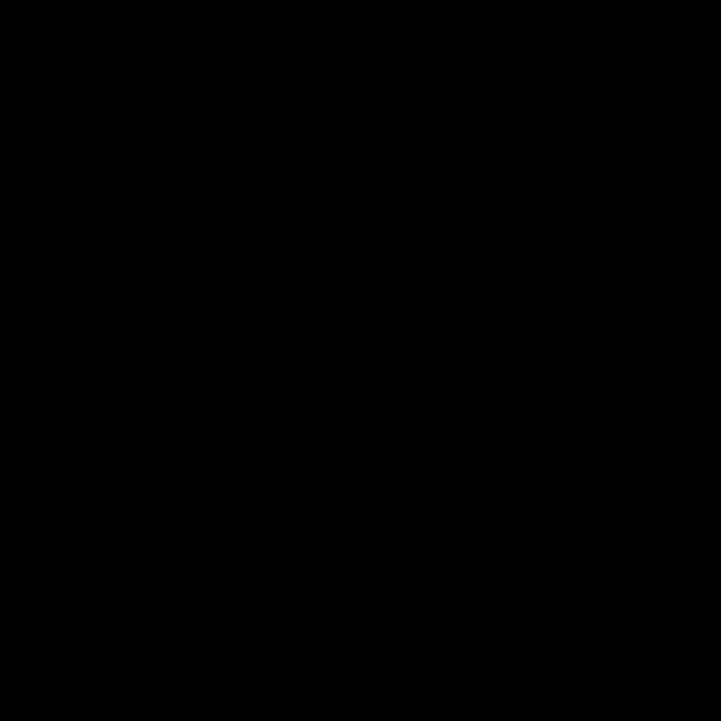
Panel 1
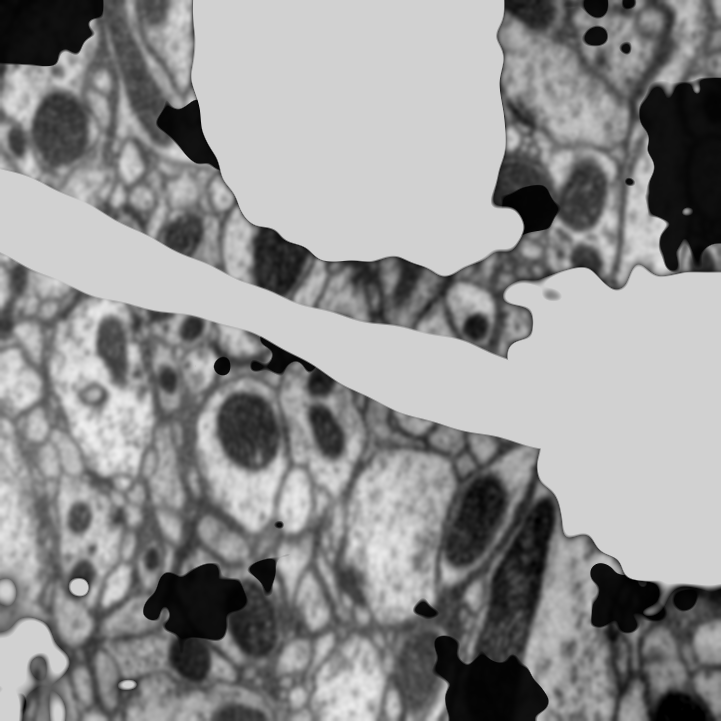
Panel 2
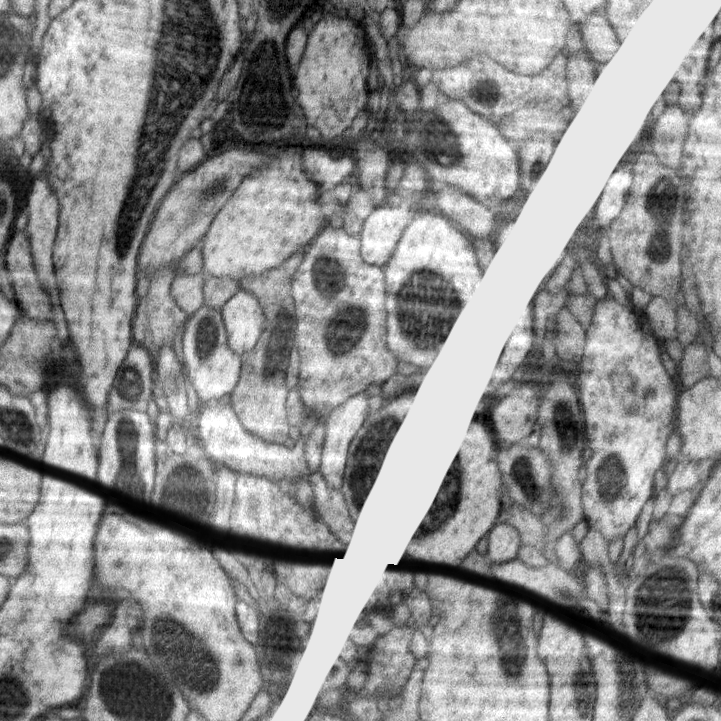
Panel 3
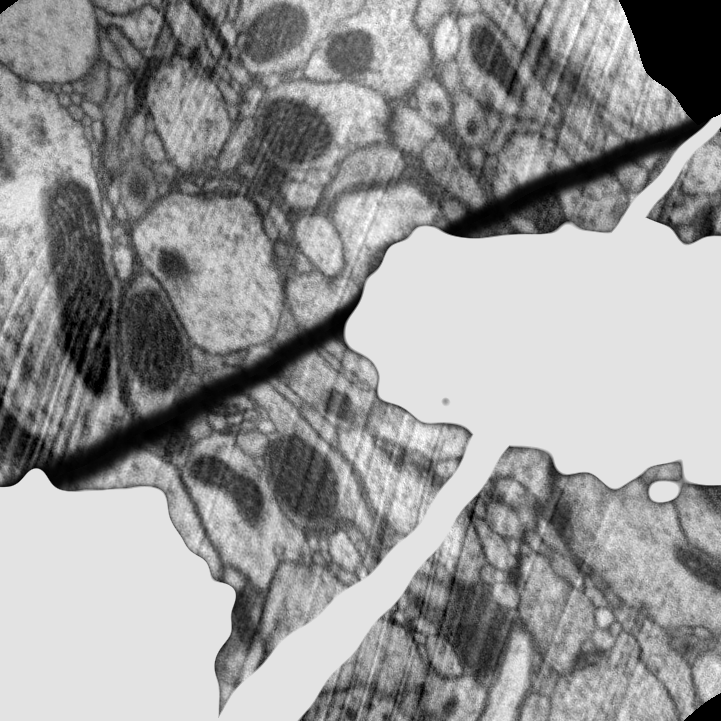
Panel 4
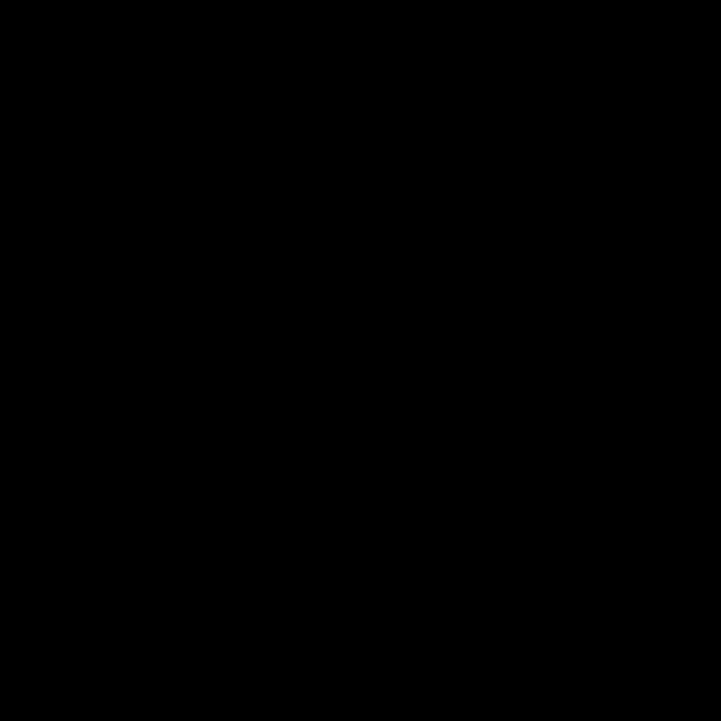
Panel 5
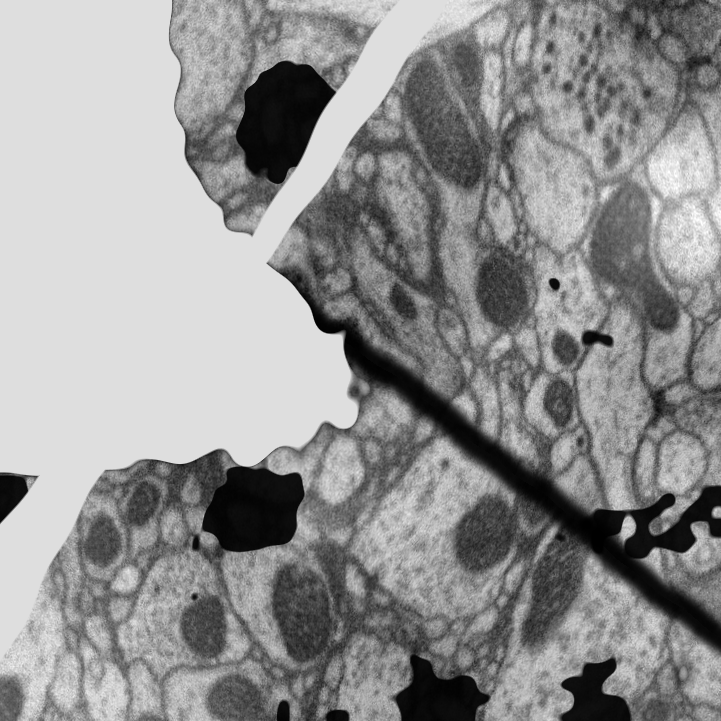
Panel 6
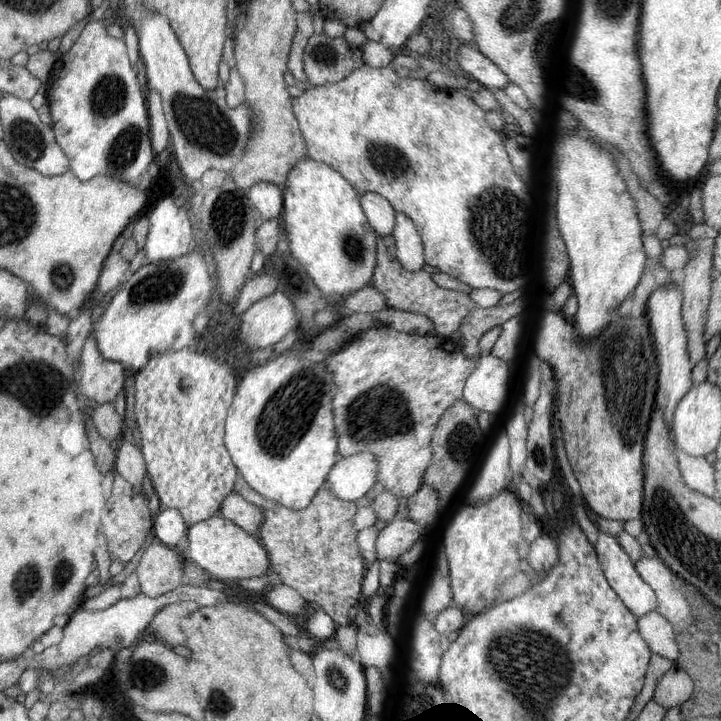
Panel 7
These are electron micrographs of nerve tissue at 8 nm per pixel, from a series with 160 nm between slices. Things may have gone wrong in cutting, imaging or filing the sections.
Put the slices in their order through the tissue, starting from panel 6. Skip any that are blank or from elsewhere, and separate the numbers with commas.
6, 4, 2, 3, 7

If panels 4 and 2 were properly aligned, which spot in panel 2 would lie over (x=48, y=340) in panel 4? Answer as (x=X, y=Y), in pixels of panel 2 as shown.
(x=552, y=584)

